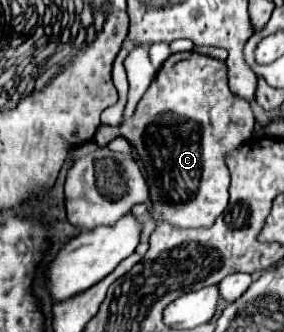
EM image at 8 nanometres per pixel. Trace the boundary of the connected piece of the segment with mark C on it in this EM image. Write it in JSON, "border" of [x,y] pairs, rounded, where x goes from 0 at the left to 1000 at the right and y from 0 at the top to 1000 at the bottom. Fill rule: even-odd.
{"border":[[[687,154],[609,160],[574,202],[553,214],[539,250],[496,292],[475,346],[426,377],[349,377],[335,425],[370,443],[384,425],[433,413],[447,419],[511,509],[511,545],[525,563],[518,623],[553,672],[588,666],[609,684],[736,684],[806,611],[806,515],[792,497],[799,467],[849,443],[891,413],[898,352],[884,316],[849,292],[813,286],[799,262],[799,196],[792,184],[701,166]]]}

